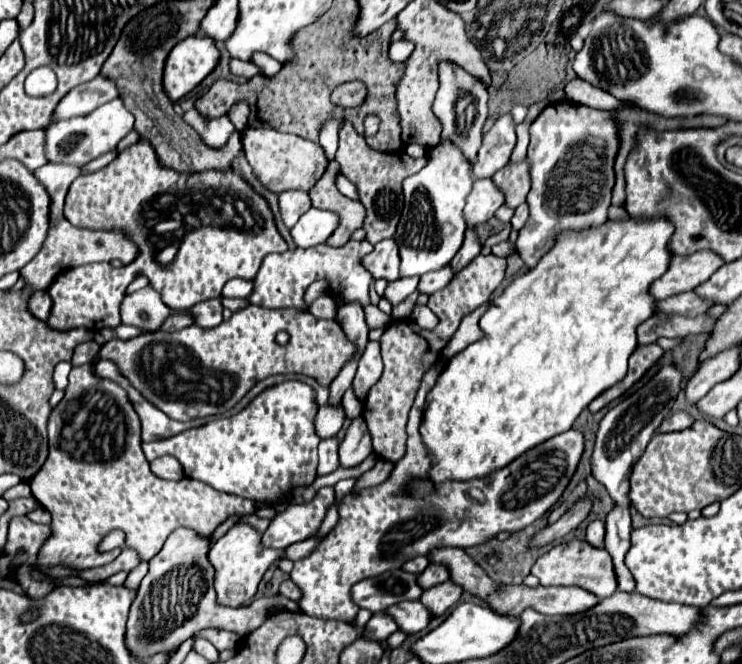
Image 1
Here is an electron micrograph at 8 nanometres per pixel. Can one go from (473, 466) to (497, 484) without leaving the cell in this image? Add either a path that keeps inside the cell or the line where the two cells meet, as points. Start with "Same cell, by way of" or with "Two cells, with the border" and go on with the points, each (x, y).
Two cells, with the border (439, 485), (442, 482), (448, 481), (468, 482), (471, 479), (486, 478), (490, 474), (504, 469), (509, 463), (516, 461), (521, 455), (524, 455)

